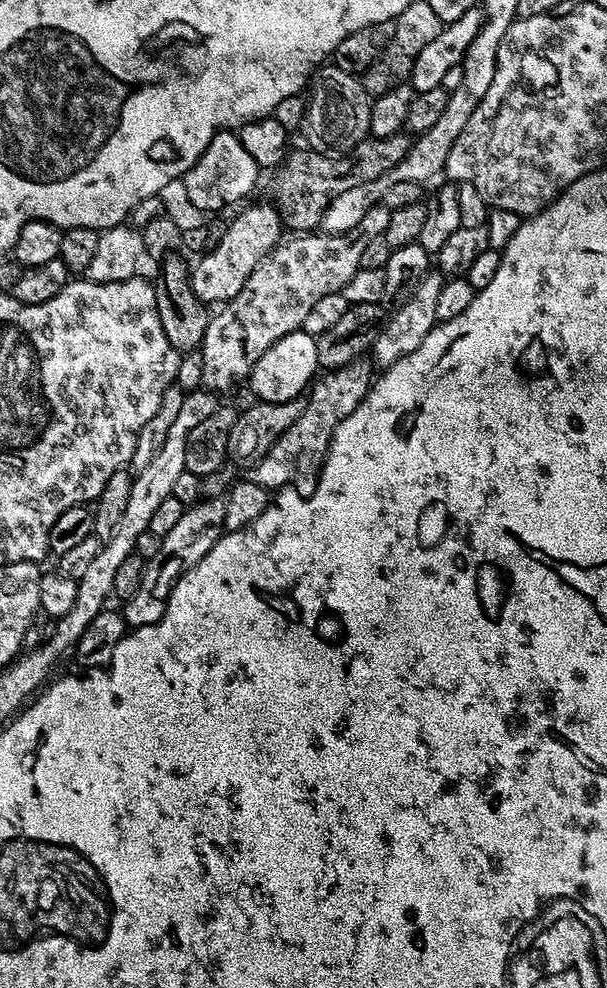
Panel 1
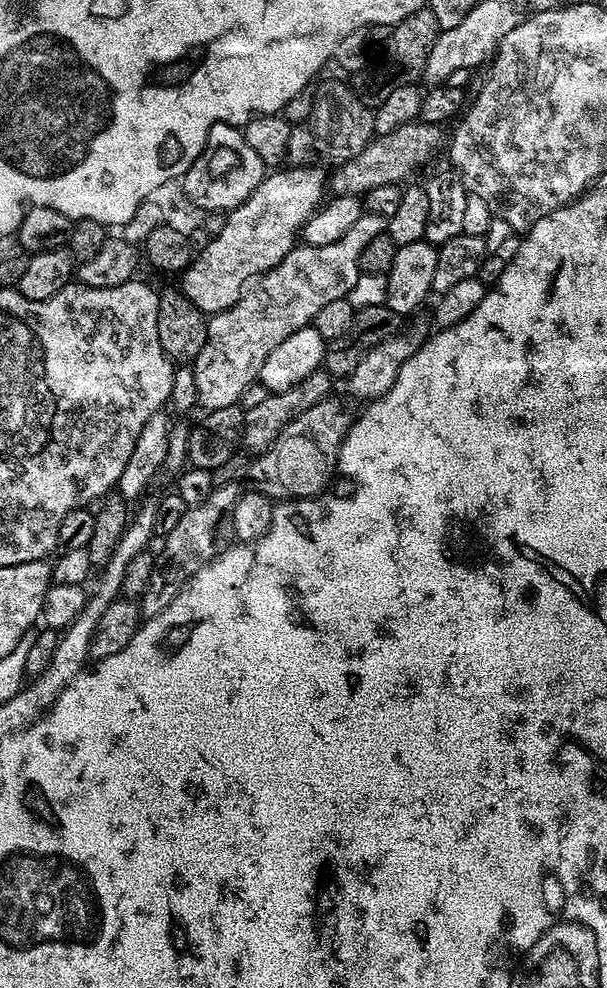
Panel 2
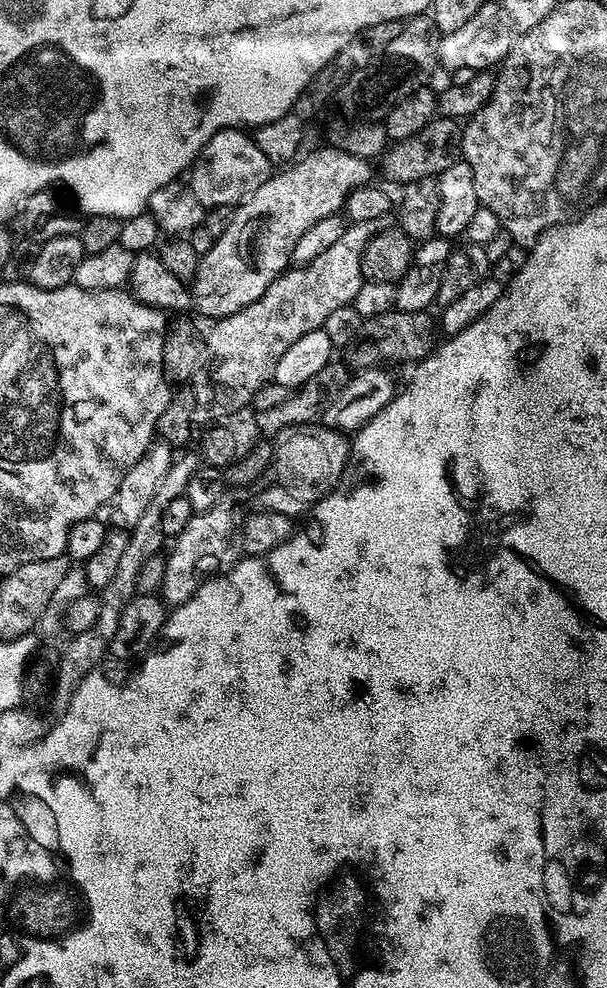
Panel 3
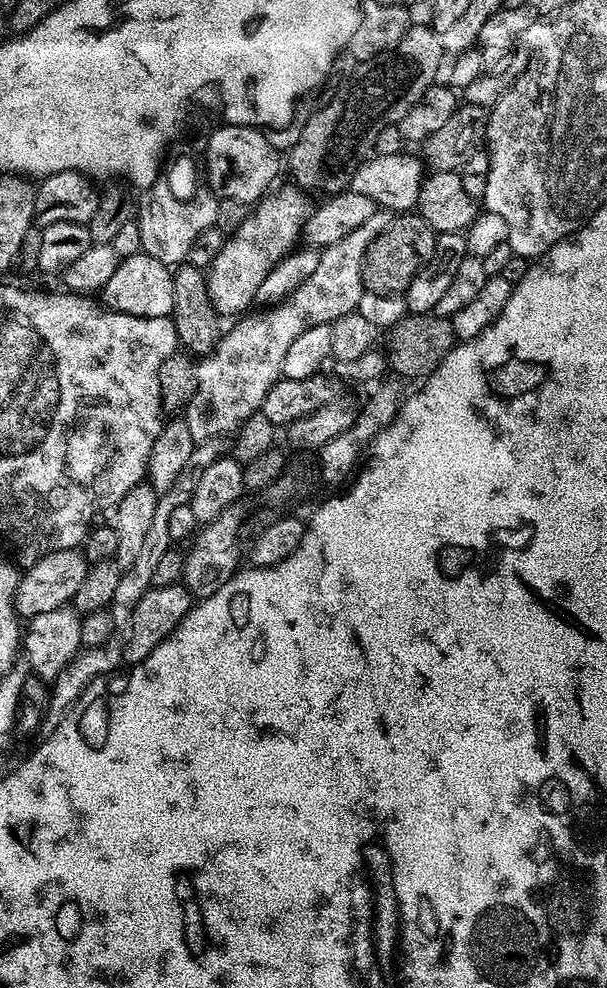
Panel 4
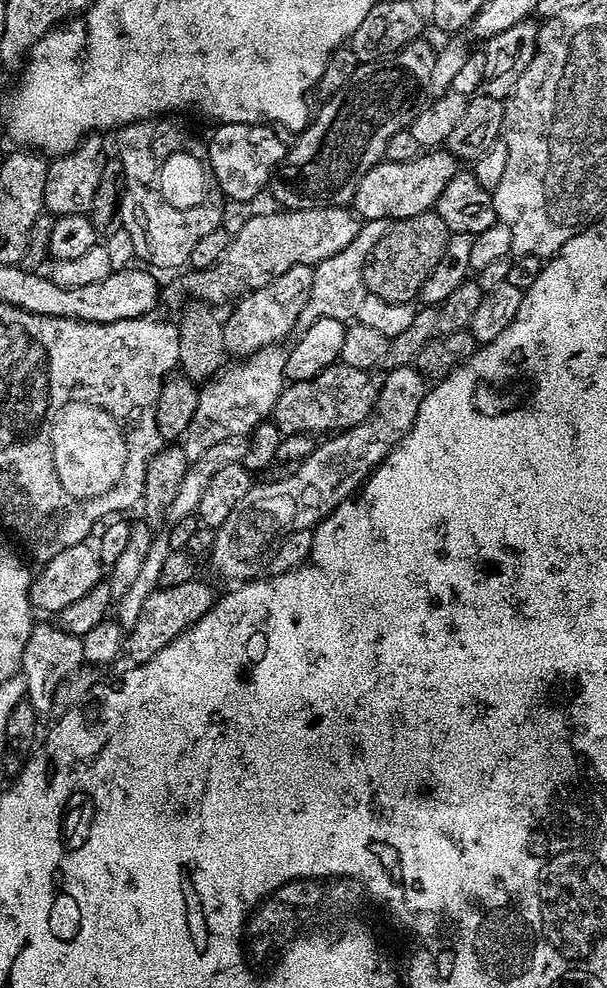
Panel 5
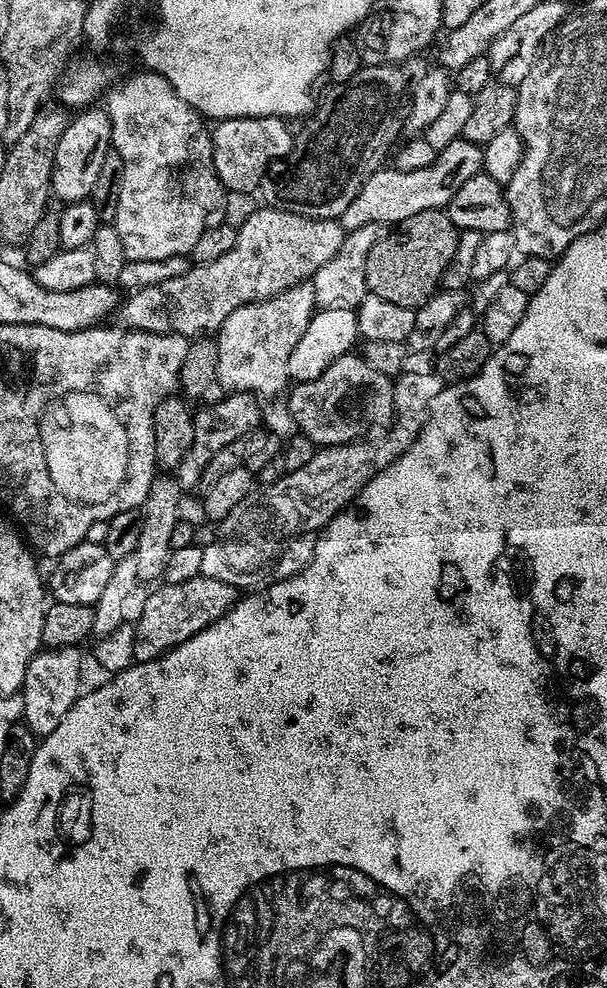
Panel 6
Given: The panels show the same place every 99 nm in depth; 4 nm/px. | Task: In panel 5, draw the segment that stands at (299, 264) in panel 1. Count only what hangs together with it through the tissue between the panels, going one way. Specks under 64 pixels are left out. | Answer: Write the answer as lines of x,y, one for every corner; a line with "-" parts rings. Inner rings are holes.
364,220
360,225
358,234
338,254
330,254
321,264
313,267
314,282
310,286
310,294
302,306
302,310
296,319
296,328
303,330
322,318
334,318
335,320
351,321
358,314
358,306
362,306
364,291
364,279
362,270
366,266
366,258
370,250
374,250
374,242
386,234
389,221
-
283,343
271,344
237,359
236,364
225,363
220,371
199,389
197,406
189,422
187,439
182,447
191,462
199,458
210,446
218,446
226,438
248,436
252,429
271,417
286,377
284,367
288,361
288,348

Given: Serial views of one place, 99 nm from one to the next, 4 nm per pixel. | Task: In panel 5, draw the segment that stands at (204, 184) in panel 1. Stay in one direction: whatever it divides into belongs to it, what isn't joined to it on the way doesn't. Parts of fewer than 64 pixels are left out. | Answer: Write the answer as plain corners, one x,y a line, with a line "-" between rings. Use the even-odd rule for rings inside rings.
220,124
217,127
217,132
213,134
209,140
206,140
206,164
210,169
211,179
214,181
216,179
216,184
221,188
225,193
223,194
227,199
242,199
248,201
255,201
255,196
263,190
264,187
269,187
270,181
273,179
274,173
279,169
283,159
284,153
286,151
286,144
280,140
280,132
273,130
271,127
262,125
262,124

